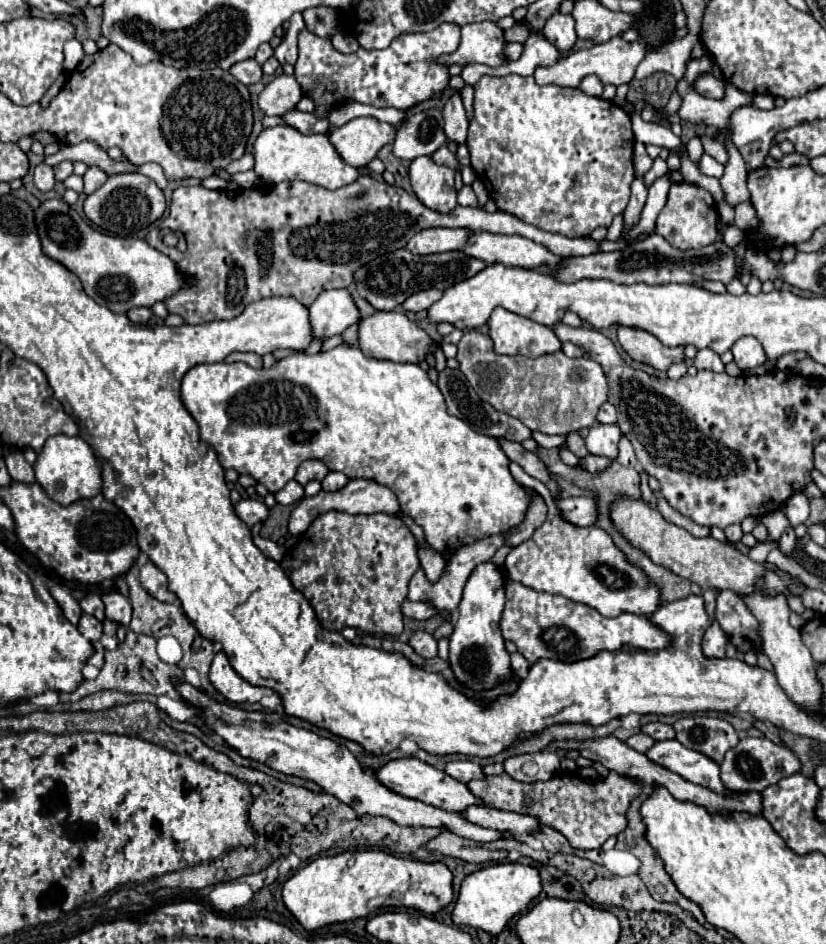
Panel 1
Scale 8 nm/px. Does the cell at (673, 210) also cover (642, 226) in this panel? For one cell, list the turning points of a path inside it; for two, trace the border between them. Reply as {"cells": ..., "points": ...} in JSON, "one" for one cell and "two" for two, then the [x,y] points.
{"cells":"two","points":[[655,232],[656,219],[658,218],[660,211],[662,211],[664,205],[666,204],[668,198],[668,191],[670,190],[671,184]]}

